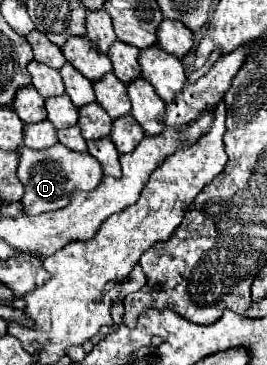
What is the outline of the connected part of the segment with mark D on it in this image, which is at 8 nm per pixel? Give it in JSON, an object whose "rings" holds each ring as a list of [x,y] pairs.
{"rings":[[[55,143],[53,147],[43,151],[19,147],[19,155],[21,157],[19,157],[17,175],[25,185],[25,195],[21,201],[25,205],[25,213],[29,215],[63,209],[69,203],[69,195],[73,191],[91,191],[103,179],[101,165],[99,161],[95,161],[95,157],[91,157],[89,153],[75,153],[61,143]]]}

